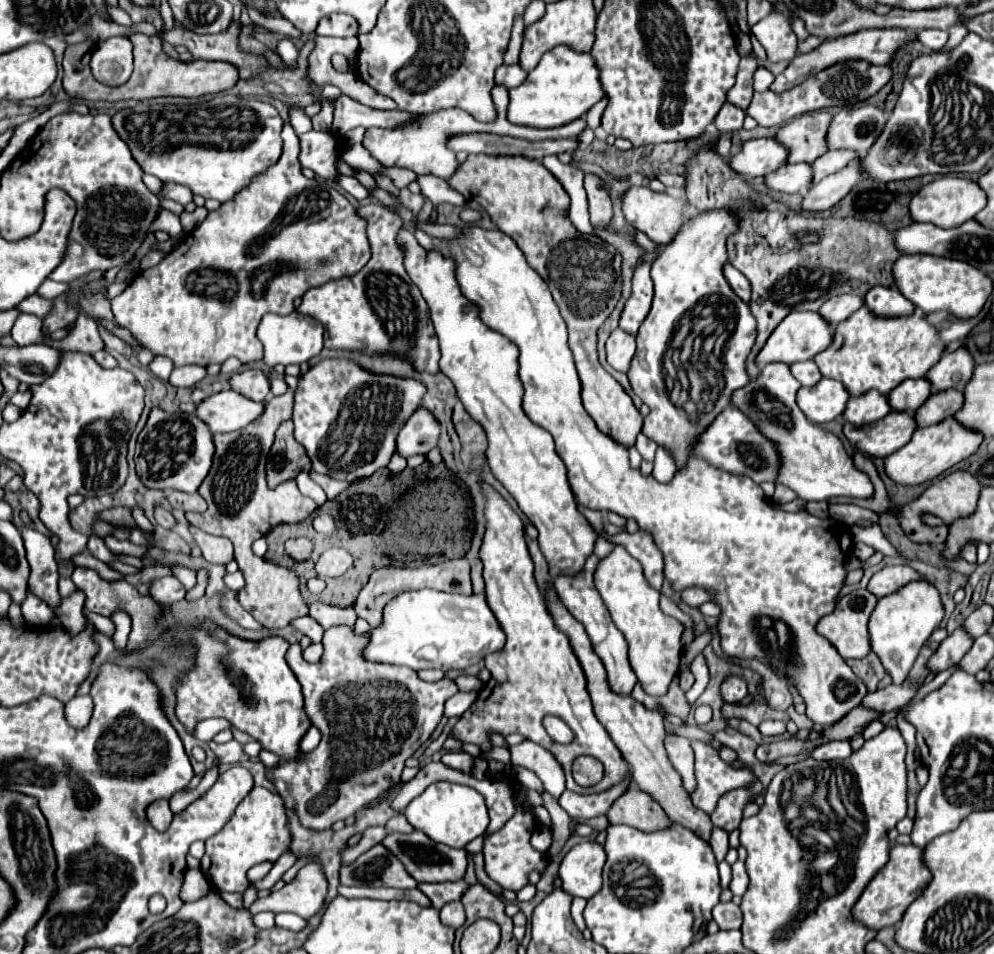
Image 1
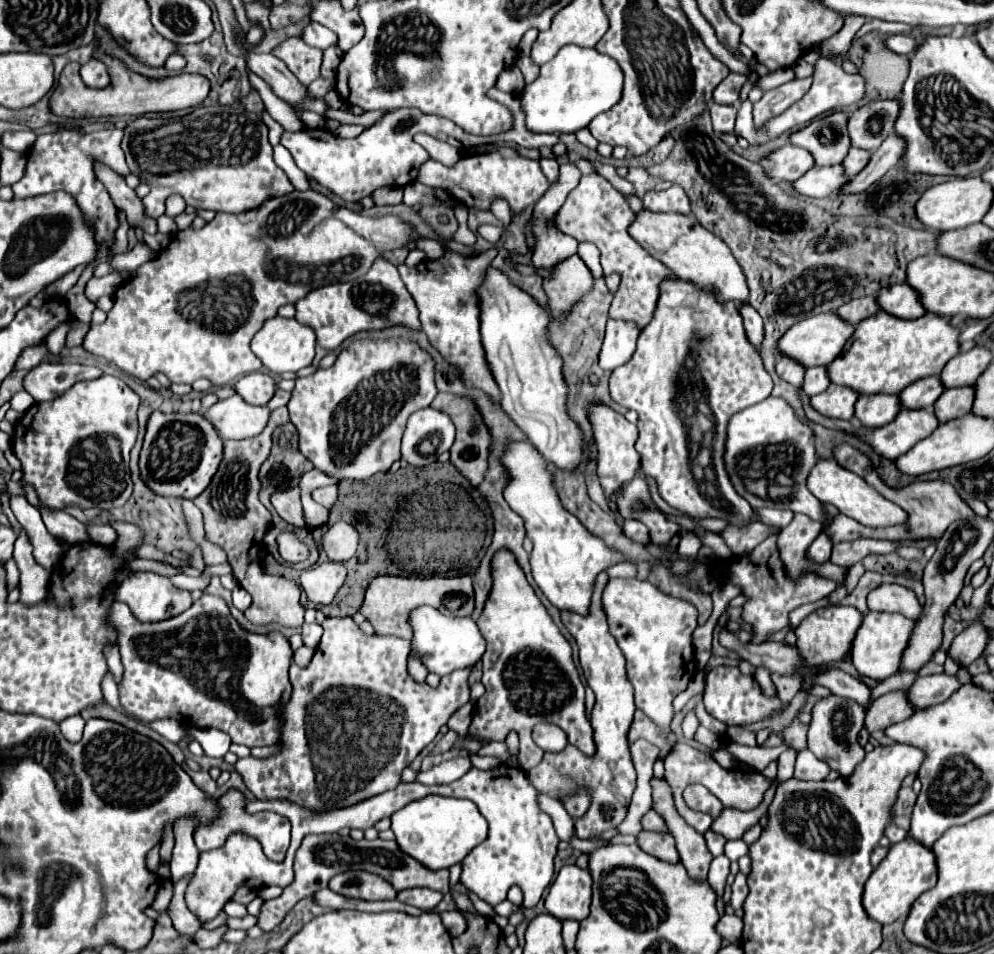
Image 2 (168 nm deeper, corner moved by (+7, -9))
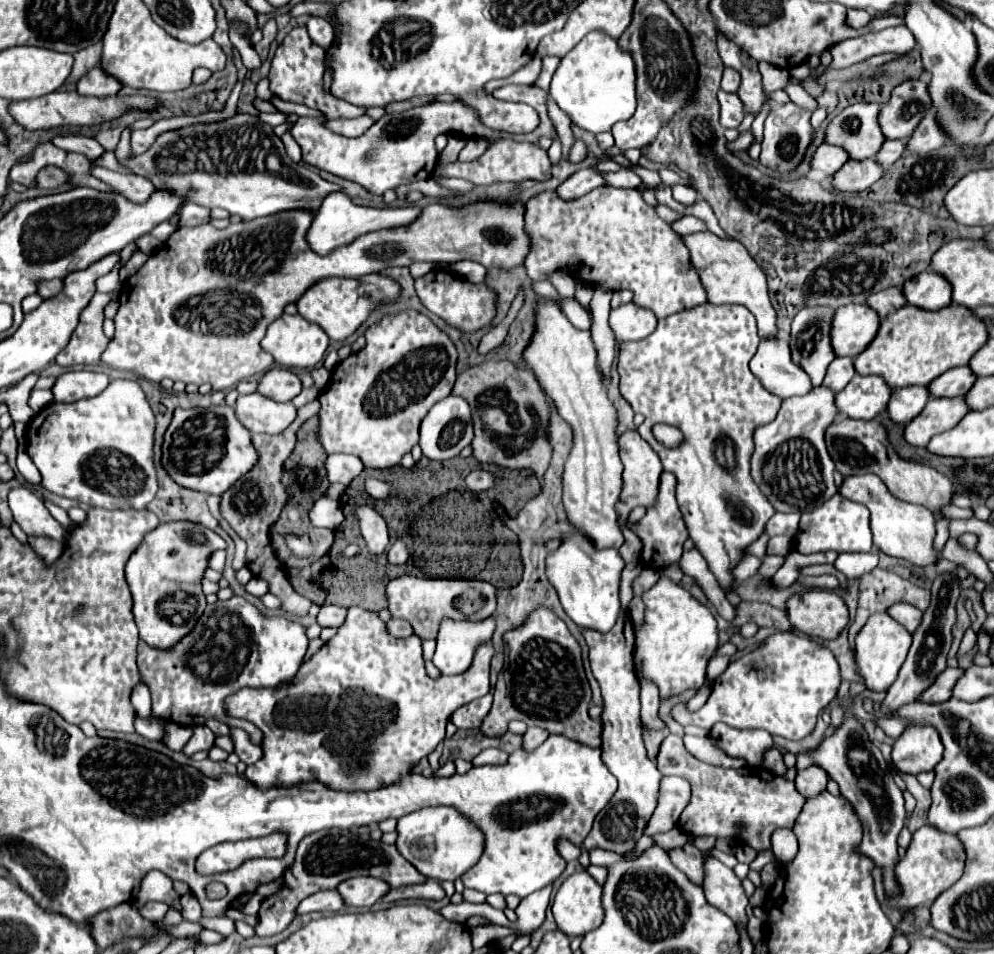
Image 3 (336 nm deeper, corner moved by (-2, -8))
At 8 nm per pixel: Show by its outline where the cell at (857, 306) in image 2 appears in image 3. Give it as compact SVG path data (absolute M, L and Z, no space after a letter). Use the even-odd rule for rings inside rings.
M889 287L885 291L879 291L875 295L871 295L867 299L867 303L879 313L879 317L883 319L885 315L889 315L891 311L903 307L907 303L905 295L903 295L903 289L901 287Z

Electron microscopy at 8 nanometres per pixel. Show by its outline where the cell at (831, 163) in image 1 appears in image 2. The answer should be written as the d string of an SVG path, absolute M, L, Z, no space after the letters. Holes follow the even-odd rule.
M850 148L850 152L846 154L846 158L842 162L844 174L846 176L856 176L868 164L868 158L870 158L870 152L862 152L858 148Z

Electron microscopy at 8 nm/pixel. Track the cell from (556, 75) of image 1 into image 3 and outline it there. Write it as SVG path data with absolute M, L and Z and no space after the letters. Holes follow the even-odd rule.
M591 31L573 51L569 51L553 75L551 99L571 117L575 125L591 133L611 131L615 123L625 121L635 111L635 63L629 51L623 51L617 39L605 31Z

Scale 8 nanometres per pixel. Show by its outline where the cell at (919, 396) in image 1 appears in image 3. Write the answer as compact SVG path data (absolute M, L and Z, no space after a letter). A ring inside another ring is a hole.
M955 367L947 373L943 373L935 383L929 385L931 395L935 397L959 397L965 395L973 383L977 381L977 375L969 367Z

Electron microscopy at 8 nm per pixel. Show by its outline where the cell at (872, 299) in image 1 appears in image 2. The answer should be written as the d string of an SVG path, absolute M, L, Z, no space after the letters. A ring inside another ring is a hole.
M894 284L890 288L882 288L876 296L878 306L902 320L914 320L926 314L922 304L918 304L918 296L914 296L914 290L908 284Z

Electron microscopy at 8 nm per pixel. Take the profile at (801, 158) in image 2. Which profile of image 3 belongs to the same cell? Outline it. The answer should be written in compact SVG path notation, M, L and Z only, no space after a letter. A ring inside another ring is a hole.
M823 143L823 145L817 149L817 153L815 153L811 165L813 165L813 169L821 169L821 171L827 171L827 173L833 175L833 173L837 173L847 161L849 161L849 153L847 153L843 147L835 147L835 145Z

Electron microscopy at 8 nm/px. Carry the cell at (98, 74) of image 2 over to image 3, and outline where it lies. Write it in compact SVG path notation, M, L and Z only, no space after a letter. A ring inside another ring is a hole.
M99 67L91 69L87 75L83 75L77 83L77 93L85 97L115 97L121 91L121 83L117 79L111 79L105 71L99 71Z

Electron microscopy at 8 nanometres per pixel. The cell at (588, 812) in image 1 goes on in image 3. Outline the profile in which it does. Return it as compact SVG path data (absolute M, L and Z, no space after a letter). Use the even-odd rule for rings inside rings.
M637 561L627 563L621 575L619 595L623 599L623 615L619 615L619 623L607 633L597 635L597 631L583 631L583 637L589 645L589 661L595 679L601 685L605 709L601 715L603 721L603 761L609 771L619 779L619 789L613 795L613 801L599 813L595 819L595 827L583 841L583 847L589 849L607 849L619 855L625 855L635 849L637 839L643 837L643 831L657 807L659 799L659 783L663 775L659 773L657 765L647 757L643 739L641 739L641 719L639 719L639 679L635 675L633 665L633 651L635 651L635 631L631 627L627 605L633 597L633 581L639 577L641 567Z

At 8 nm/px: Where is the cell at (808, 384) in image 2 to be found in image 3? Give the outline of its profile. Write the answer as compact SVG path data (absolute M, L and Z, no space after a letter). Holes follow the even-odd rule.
M837 357L825 375L825 381L829 387L835 387L835 391L841 391L847 387L847 383L855 377L855 367L853 367L853 357Z

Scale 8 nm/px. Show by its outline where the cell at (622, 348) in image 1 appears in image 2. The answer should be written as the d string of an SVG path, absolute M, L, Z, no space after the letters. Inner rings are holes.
M608 320L606 338L600 352L600 368L612 372L614 368L626 364L636 350L638 332L640 330L630 322Z

